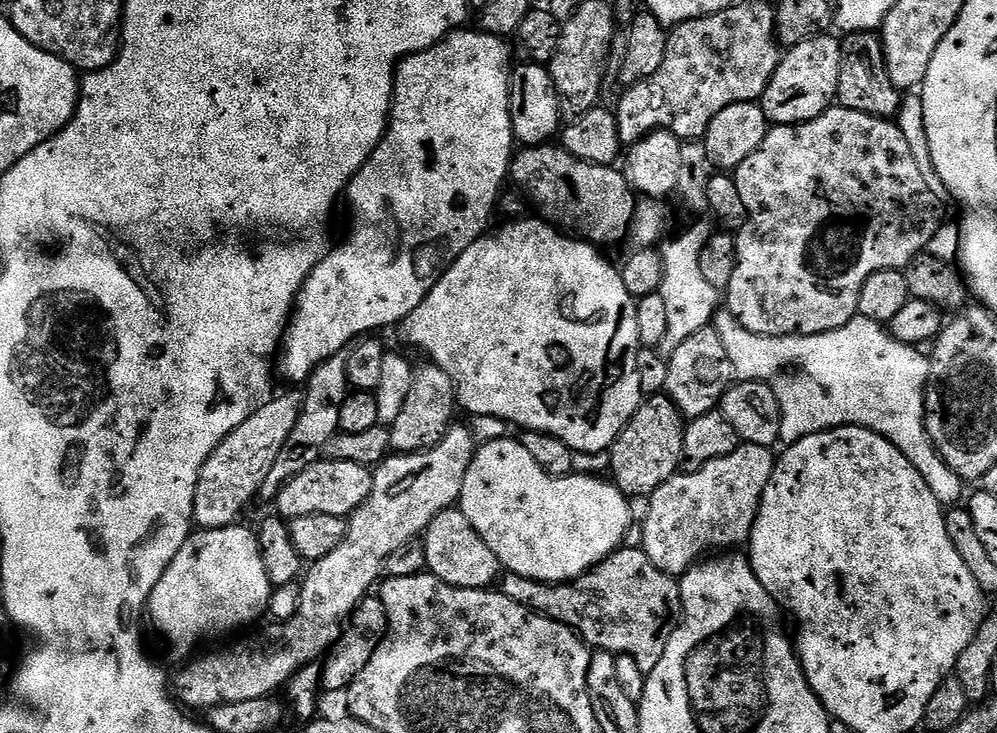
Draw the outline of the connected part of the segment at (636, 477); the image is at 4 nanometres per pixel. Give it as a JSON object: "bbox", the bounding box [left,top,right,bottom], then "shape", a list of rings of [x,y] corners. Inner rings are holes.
{"bbox":[610,394,686,498],"shape":[[[652,394],[641,399],[638,410],[610,449],[610,476],[625,496],[647,498],[654,490],[658,490],[658,486],[662,486],[681,471],[685,427],[686,418],[667,394]]]}

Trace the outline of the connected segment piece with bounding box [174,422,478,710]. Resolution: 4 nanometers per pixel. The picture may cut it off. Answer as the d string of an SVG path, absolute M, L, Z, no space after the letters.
M456 422L432 447L392 454L382 463L375 465L369 497L347 517L348 532L344 536L344 541L333 552L326 554L326 558L315 561L309 567L312 568L309 572L307 569L299 585L300 601L294 615L289 620L268 622L265 628L242 637L237 644L232 644L229 648L208 652L205 656L190 661L177 676L174 676L175 699L181 705L189 704L192 708L207 710L226 702L247 702L250 698L271 696L277 691L275 688L283 689L299 668L323 657L336 643L346 621L356 611L361 600L373 591L374 585L381 579L380 571L384 568L384 560L390 559L399 548L406 547L416 535L417 539L427 532L430 522L434 522L436 515L453 507L459 501L462 482L466 478L466 470L476 454L477 447L478 443L472 436L471 427L467 423Z

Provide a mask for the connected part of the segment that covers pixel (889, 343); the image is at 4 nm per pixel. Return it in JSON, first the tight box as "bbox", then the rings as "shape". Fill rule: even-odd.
{"bbox":[714,310,966,506],"shape":[[[727,310],[717,311],[714,327],[730,354],[732,371],[740,380],[762,380],[774,390],[780,403],[782,430],[780,439],[785,445],[798,442],[810,434],[824,432],[828,428],[843,428],[845,424],[856,424],[885,436],[898,446],[912,463],[942,506],[956,506],[965,499],[966,482],[952,469],[951,464],[940,454],[932,435],[928,432],[928,421],[924,411],[924,397],[928,390],[928,379],[932,365],[919,347],[907,344],[892,335],[885,325],[862,315],[856,315],[846,326],[838,330],[823,332],[817,336],[763,336],[754,334],[734,318]]]}

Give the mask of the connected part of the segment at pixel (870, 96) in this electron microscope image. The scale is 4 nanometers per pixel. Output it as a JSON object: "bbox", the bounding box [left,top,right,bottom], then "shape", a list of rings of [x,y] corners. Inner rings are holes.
{"bbox":[836,30,901,117],"shape":[[[852,30],[843,37],[840,45],[842,66],[838,74],[836,100],[839,107],[865,112],[871,116],[895,117],[900,110],[901,89],[896,88],[888,73],[884,45],[880,37],[872,30]]]}

